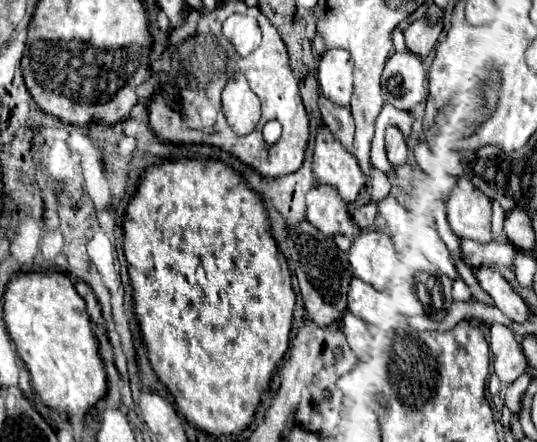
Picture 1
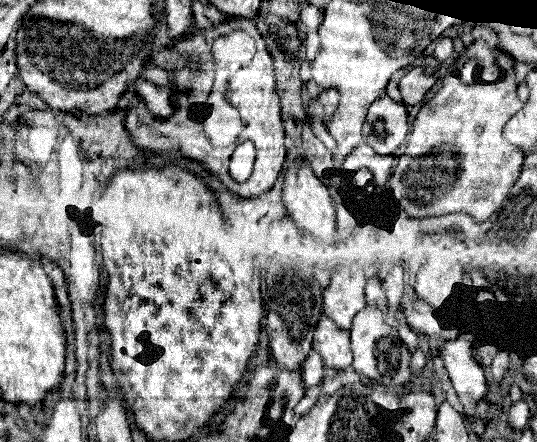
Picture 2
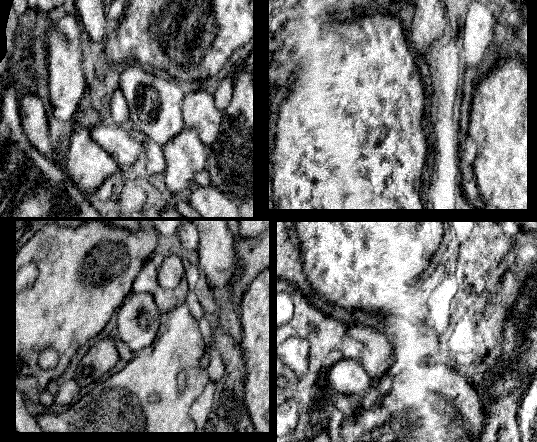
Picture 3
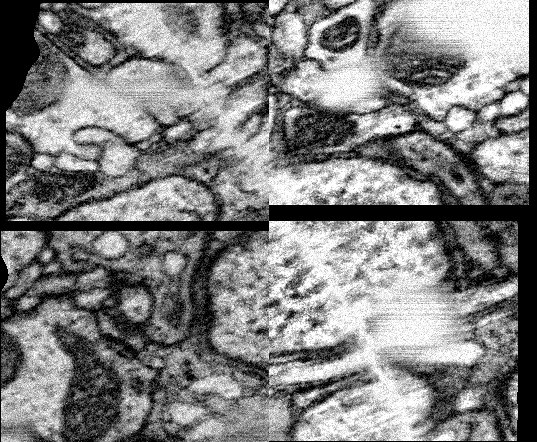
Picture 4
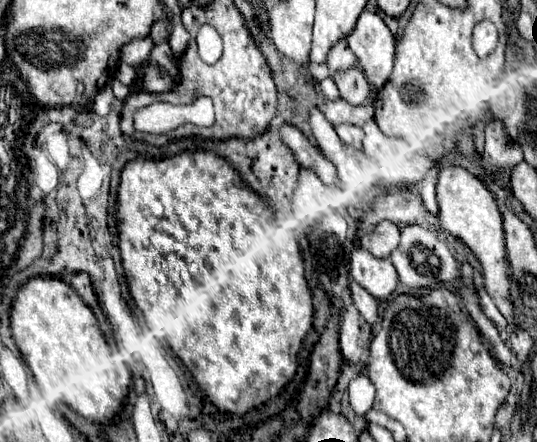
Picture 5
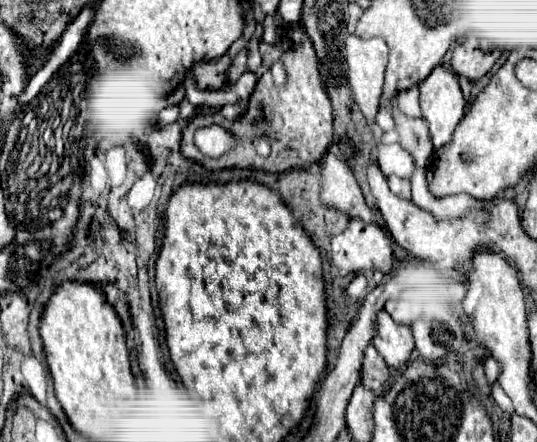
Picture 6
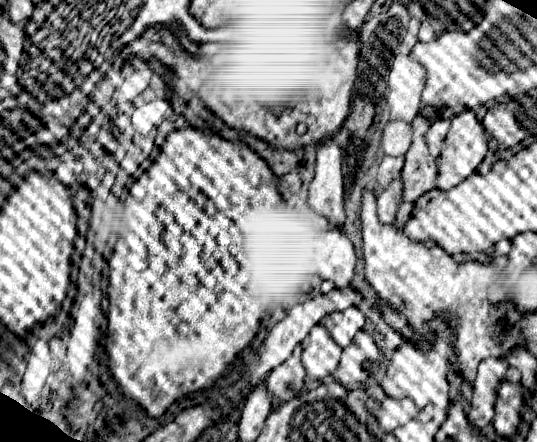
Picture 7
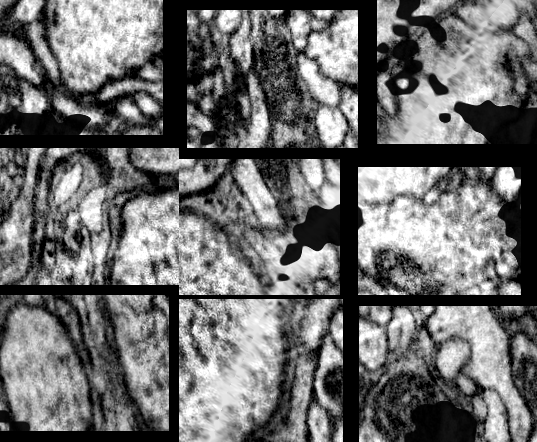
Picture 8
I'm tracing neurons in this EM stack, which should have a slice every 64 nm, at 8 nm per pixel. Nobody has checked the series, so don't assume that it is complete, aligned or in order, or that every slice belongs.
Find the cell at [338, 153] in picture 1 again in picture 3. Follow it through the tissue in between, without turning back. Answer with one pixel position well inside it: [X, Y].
[217, 250]

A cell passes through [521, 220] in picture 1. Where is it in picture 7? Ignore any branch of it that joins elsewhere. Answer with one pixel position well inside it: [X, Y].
[510, 400]

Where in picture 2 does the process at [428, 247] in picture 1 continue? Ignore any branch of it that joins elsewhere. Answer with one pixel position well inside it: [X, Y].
[393, 286]

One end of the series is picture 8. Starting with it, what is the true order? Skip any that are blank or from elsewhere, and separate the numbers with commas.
8, 7, 6, 5, 4, 3, 2, 1

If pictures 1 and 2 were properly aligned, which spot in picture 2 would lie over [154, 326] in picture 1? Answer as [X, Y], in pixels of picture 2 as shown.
[117, 323]

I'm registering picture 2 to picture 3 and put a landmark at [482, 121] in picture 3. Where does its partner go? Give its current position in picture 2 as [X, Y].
[53, 348]

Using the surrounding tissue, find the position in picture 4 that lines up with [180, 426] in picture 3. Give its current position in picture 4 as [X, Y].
[44, 141]

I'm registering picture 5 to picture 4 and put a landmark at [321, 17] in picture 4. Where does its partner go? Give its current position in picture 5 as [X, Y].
[441, 237]

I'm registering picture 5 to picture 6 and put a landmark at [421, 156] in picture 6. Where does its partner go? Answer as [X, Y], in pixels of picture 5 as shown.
[361, 98]

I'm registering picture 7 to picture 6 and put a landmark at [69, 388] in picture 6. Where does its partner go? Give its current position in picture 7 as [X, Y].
[2, 264]

